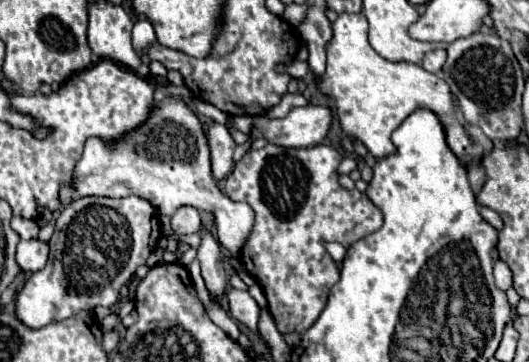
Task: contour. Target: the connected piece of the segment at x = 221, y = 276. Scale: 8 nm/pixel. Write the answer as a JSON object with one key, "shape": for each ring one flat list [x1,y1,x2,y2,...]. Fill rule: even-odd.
{"shape":[[208,231,202,233,202,243,198,249,198,261,200,261,202,277,204,277,204,283,210,291,210,295,220,303,220,299,228,287,228,281,226,281,222,257,220,257,220,245,212,237,212,233,208,233]]}

